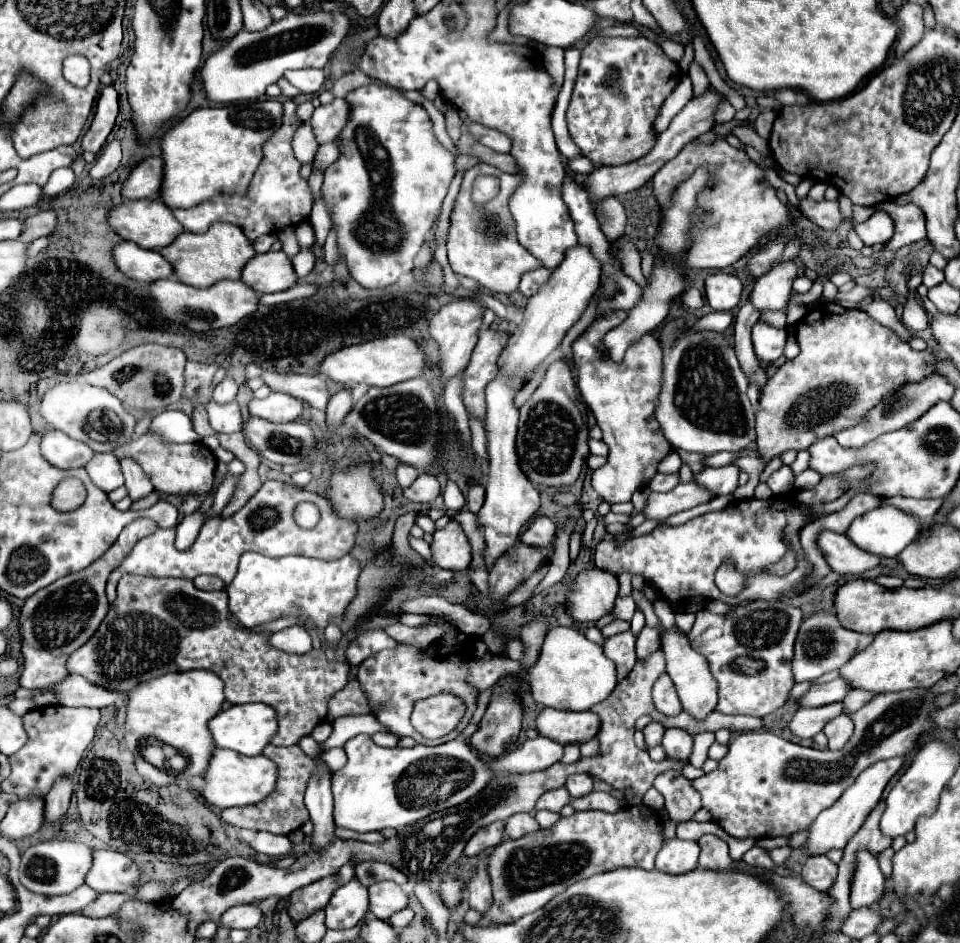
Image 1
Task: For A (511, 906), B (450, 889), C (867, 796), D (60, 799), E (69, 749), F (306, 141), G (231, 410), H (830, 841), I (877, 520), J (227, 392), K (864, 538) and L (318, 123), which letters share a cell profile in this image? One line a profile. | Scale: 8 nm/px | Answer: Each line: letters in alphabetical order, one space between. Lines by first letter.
A
B
C H
D
E
F
G
I K
J
L

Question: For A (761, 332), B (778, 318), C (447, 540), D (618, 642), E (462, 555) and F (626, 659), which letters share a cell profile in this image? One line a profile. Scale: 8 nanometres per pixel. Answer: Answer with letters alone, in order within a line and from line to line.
A
B
C E
D F

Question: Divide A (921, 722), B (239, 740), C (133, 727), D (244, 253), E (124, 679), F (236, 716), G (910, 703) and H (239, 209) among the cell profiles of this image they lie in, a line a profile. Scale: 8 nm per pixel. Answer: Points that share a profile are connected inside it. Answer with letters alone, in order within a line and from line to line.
A G
B F
C
D
E
H

